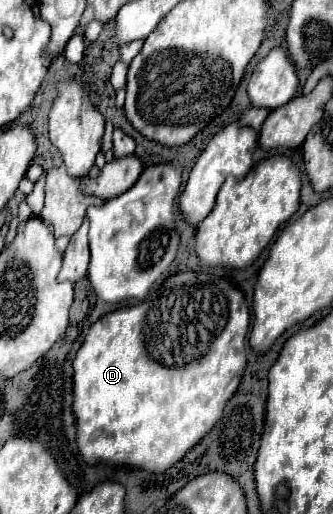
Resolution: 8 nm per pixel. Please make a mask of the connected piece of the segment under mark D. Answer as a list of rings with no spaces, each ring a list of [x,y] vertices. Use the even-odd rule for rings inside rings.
[[[206,272],[174,274],[144,302],[114,310],[96,320],[74,360],[72,410],[82,458],[88,464],[132,466],[156,474],[182,462],[222,418],[226,402],[242,380],[248,326],[250,314],[244,294],[226,278]]]

